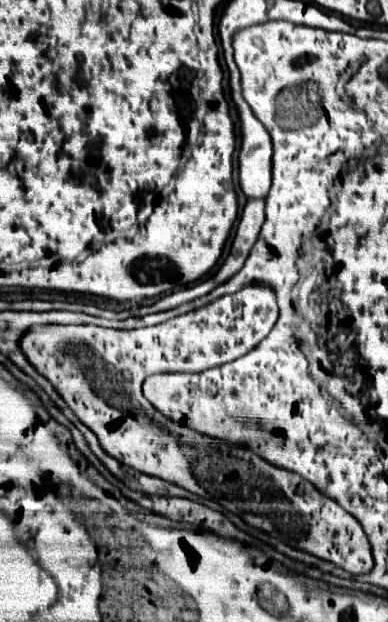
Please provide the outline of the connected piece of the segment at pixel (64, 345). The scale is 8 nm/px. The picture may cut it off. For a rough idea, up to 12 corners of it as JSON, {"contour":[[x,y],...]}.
{"contour":[[252,283],[156,327],[38,325],[22,351],[120,463],[348,573],[362,525],[304,477],[142,401],[252,351]]}

